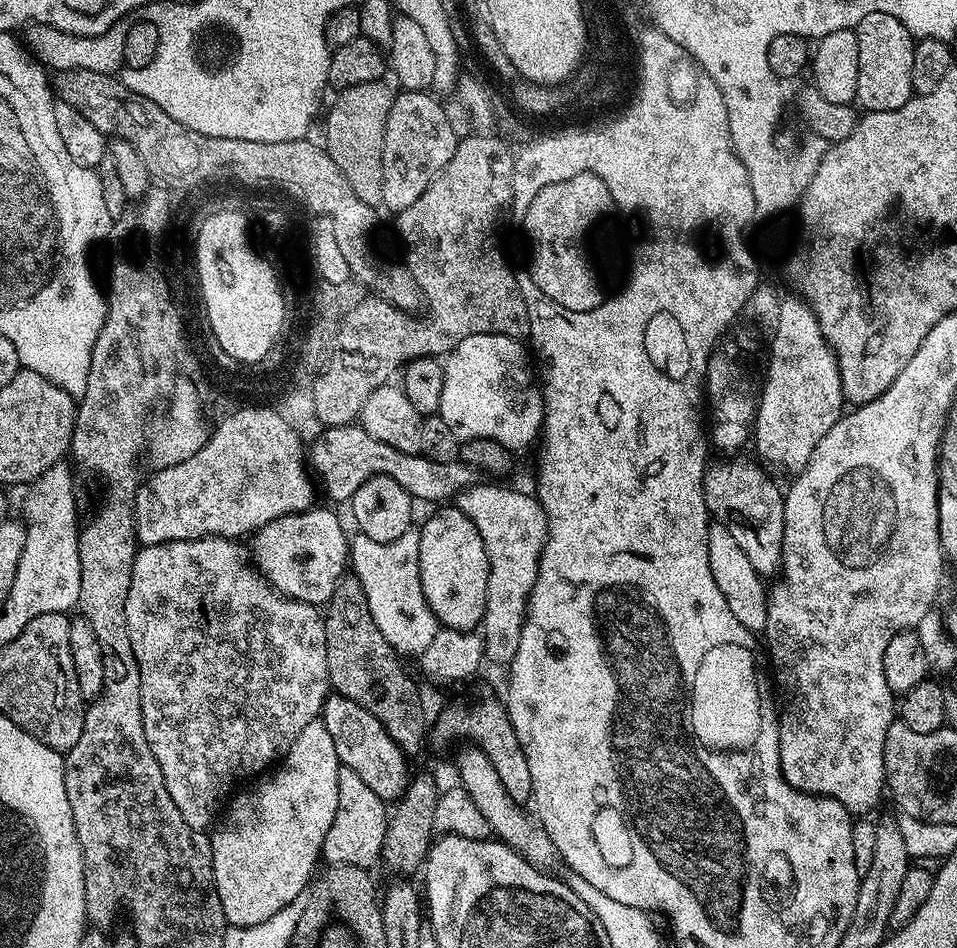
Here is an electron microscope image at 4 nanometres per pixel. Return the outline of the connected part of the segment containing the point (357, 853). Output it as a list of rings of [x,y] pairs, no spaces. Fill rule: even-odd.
[[[341,767],[340,806],[336,811],[330,834],[326,836],[323,859],[328,860],[329,865],[349,864],[369,870],[375,869],[374,866],[379,862],[380,856],[385,855],[384,839],[388,833],[390,812],[384,808],[387,808],[385,801],[381,800],[371,785],[358,774],[354,774],[354,770]]]

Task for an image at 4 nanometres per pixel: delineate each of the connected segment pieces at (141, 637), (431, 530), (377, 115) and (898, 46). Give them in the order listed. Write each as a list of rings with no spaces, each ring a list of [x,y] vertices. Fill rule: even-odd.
[[[206,536],[199,540],[171,540],[143,547],[136,553],[133,564],[134,583],[126,600],[128,633],[140,670],[140,697],[144,707],[146,738],[150,742],[150,750],[154,750],[154,758],[158,758],[158,766],[162,770],[162,778],[174,806],[178,806],[184,820],[194,830],[207,829],[207,824],[212,819],[217,819],[222,805],[233,795],[237,787],[235,784],[239,780],[244,780],[247,776],[259,777],[277,762],[283,761],[290,746],[294,746],[298,734],[302,734],[309,722],[323,713],[324,701],[330,695],[331,676],[327,664],[325,617],[321,609],[305,600],[295,600],[285,595],[263,575],[260,577],[248,561],[247,550],[236,543],[240,542],[226,536]]]
[[[444,506],[439,510],[441,512],[434,513],[422,527],[420,577],[428,605],[441,625],[466,632],[475,629],[484,619],[490,578],[488,550],[478,526],[459,507]]]
[[[384,80],[362,82],[358,86],[339,89],[336,101],[328,112],[328,122],[323,125],[328,139],[327,151],[337,163],[346,180],[360,198],[369,201],[372,192],[384,185],[384,143],[386,124],[392,113],[394,91]]]
[[[868,10],[855,28],[858,38],[858,90],[855,103],[865,113],[893,112],[911,100],[914,93],[910,82],[910,66],[914,66],[916,45],[910,30],[890,14]]]

